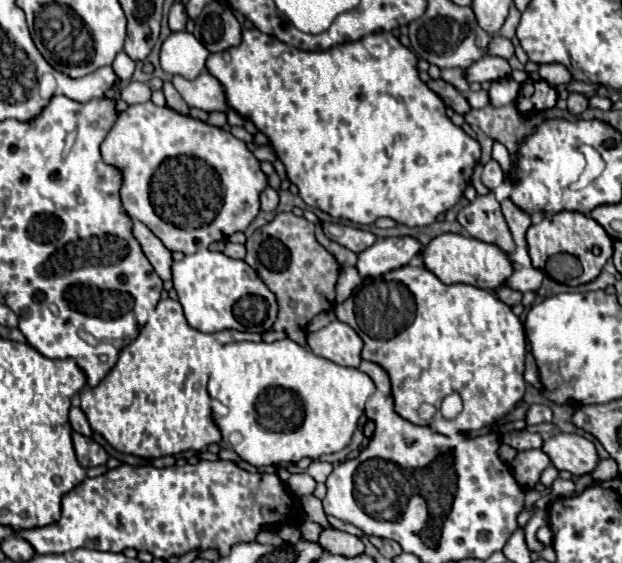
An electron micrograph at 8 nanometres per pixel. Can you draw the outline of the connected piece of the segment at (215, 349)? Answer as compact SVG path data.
M165 298L159 300L147 324L139 330L137 338L125 346L119 354L117 364L109 370L109 374L95 386L81 392L81 408L95 432L99 432L117 452L133 454L139 458L163 458L177 456L187 450L203 450L213 442L221 442L219 428L213 424L215 402L207 394L207 378L211 377L215 367L223 368L219 361L221 348L229 342L253 340L261 342L261 334L237 332L237 330L221 330L215 334L203 334L191 328L183 316L181 304L177 300Z

